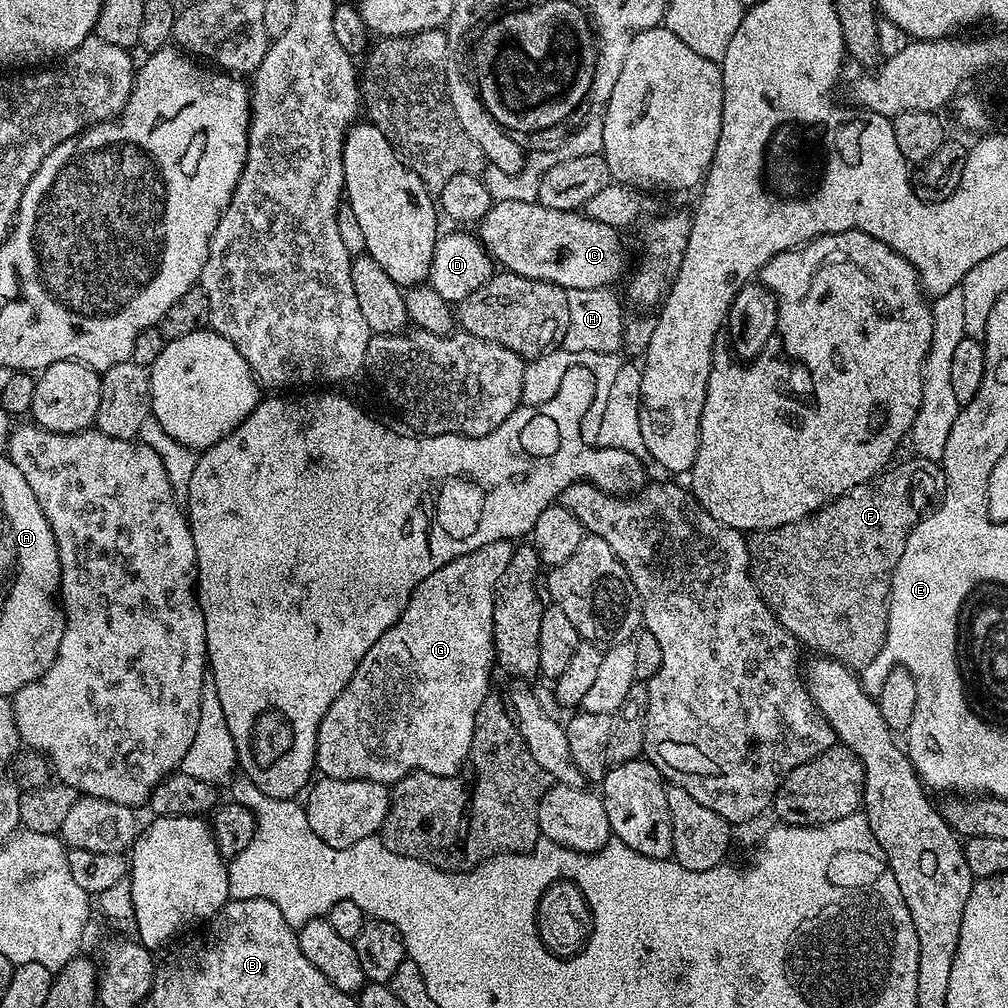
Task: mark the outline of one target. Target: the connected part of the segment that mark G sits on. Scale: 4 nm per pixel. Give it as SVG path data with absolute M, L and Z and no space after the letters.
M509 541L490 542L470 554L462 554L462 558L454 558L454 562L446 562L446 566L434 570L430 578L426 578L418 585L406 610L402 610L398 622L394 622L394 626L390 626L390 630L386 630L386 634L382 634L382 638L378 638L378 642L374 642L374 646L366 650L366 658L362 658L358 670L354 670L354 678L350 678L346 690L342 690L342 694L334 698L334 706L326 710L318 726L316 738L316 768L321 777L329 780L369 780L391 786L412 772L422 772L425 776L454 776L463 769L474 738L474 718L478 714L478 706L482 706L482 702L490 694L488 683L492 680L492 664L494 668L496 660L496 643L492 633L494 590L502 570L506 570L506 566L510 564L512 550L513 545Z

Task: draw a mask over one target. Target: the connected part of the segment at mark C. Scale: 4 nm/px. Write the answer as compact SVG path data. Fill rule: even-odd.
M498 201L493 203L491 210L481 218L478 225L478 239L481 244L484 245L485 250L493 261L501 269L513 272L519 276L525 276L526 278L534 278L535 280L541 280L542 282L550 282L551 284L557 284L559 288L569 290L594 290L595 288L608 288L612 286L616 279L620 275L623 277L624 272L624 244L620 241L621 233L615 228L610 226L602 226L602 222L594 222L594 218L585 216L583 211L577 210L575 212L567 212L566 210L550 210L544 204L537 201Z

